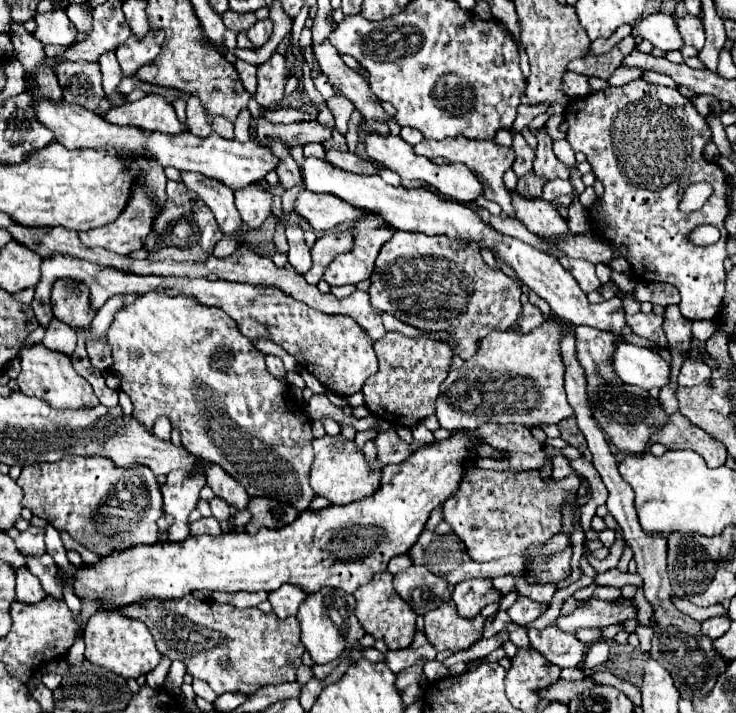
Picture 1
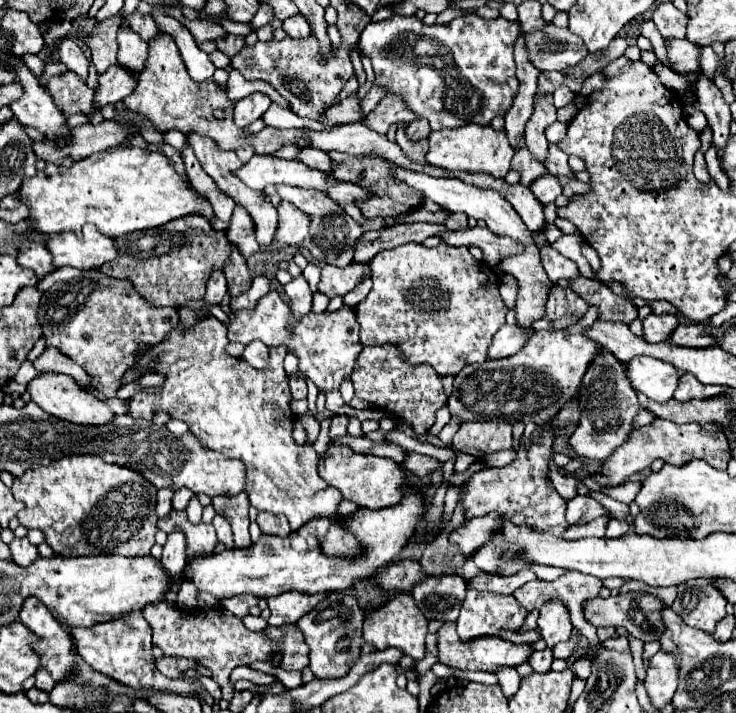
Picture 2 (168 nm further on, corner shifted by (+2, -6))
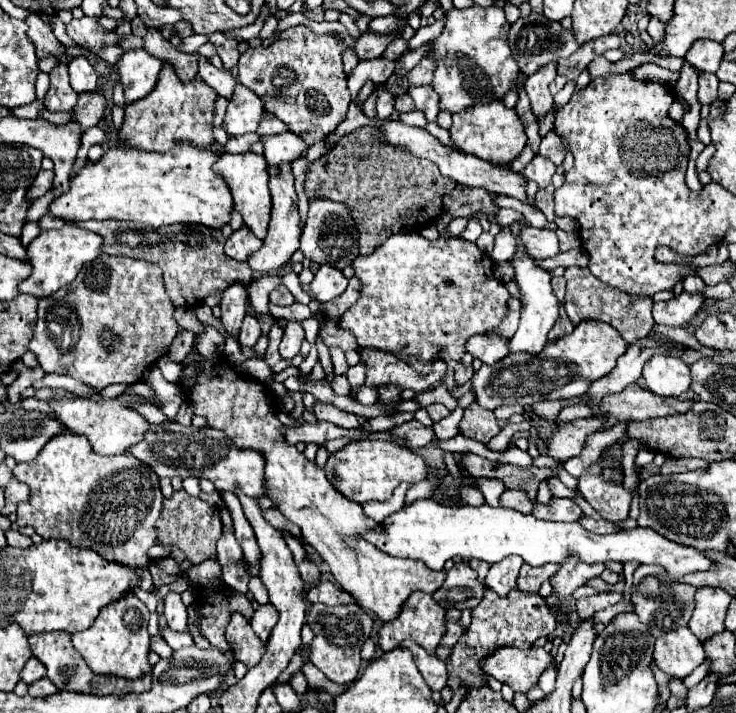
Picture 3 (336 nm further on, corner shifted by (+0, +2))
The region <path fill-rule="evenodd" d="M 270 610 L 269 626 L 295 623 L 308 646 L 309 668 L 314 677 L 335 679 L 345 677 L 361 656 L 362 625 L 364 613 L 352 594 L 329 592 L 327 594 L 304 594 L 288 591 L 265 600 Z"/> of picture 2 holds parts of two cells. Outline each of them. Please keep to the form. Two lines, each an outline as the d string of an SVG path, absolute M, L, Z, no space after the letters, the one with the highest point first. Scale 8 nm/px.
M288 591L265 600L270 610L269 626L284 626L298 622L302 616L313 610L327 594L304 594L303 592Z
M342 592L327 593L313 610L295 622L308 646L309 668L314 677L335 679L345 677L345 674L349 673L361 656L363 623L364 613L357 598Z

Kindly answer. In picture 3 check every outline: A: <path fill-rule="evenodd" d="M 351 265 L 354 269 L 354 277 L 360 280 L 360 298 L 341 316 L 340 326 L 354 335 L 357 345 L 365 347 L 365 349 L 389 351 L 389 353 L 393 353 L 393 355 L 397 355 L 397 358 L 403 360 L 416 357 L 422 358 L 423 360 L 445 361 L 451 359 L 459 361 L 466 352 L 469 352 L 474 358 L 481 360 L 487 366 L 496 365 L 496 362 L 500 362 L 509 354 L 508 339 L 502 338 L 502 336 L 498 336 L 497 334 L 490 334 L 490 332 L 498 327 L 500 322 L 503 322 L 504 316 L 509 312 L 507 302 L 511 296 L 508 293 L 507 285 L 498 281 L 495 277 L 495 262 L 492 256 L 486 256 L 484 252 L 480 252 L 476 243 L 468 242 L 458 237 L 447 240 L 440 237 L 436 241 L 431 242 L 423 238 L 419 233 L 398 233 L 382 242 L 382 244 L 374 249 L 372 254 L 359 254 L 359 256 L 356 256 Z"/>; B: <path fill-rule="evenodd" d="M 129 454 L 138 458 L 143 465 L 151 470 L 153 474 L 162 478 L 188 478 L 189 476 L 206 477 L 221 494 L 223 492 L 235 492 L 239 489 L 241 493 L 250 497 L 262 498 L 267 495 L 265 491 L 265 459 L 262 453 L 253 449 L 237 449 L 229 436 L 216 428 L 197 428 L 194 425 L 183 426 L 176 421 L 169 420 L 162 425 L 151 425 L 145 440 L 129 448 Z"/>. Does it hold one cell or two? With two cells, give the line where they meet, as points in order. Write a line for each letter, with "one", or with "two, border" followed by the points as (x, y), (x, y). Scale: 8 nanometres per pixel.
A: two, border (489, 334), (478, 333), (471, 336), (466, 341), (467, 351)
B: one

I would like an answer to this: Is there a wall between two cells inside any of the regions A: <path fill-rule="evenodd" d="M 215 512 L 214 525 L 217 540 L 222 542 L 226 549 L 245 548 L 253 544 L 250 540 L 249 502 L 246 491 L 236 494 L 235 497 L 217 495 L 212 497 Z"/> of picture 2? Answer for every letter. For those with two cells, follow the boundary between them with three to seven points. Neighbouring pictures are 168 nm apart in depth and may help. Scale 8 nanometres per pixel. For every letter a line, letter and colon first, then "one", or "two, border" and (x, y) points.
A: two, border (217, 513), (222, 515), (228, 522), (235, 546)

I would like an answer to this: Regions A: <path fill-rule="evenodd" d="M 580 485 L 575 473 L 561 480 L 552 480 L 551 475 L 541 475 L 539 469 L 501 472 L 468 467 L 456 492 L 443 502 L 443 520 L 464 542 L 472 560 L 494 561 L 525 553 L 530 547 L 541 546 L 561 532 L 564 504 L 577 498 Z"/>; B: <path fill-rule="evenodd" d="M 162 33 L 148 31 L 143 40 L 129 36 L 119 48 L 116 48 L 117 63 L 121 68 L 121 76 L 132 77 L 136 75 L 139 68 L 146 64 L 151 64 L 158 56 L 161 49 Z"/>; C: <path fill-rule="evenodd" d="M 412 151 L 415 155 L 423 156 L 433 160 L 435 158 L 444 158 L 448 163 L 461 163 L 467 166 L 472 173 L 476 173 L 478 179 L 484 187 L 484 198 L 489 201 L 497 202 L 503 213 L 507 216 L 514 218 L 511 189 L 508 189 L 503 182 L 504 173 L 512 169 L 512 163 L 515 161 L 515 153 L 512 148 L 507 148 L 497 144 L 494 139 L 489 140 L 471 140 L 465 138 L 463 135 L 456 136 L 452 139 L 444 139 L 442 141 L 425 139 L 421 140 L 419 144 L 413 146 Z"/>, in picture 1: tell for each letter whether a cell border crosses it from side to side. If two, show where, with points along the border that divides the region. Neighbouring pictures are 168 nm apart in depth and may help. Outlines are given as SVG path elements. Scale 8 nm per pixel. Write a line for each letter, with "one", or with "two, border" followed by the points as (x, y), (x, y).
A: one
B: one
C: one

